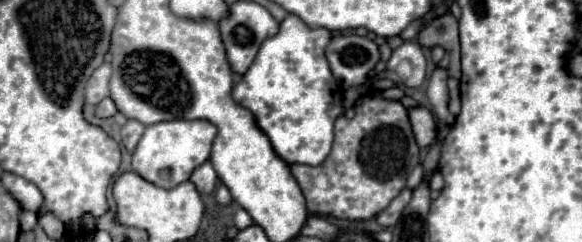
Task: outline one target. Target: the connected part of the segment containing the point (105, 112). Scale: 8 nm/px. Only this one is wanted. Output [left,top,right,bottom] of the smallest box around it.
[95,97,117,119]

